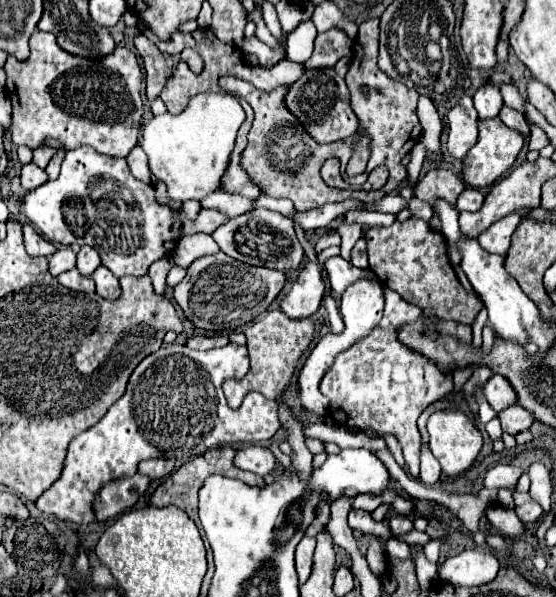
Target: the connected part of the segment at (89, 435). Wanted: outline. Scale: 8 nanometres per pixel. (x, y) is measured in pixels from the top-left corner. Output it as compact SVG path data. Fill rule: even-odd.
M168 344L152 352L134 368L124 396L114 402L106 416L70 442L60 478L36 500L36 508L60 520L90 524L94 520L94 496L110 480L134 476L140 460L188 460L224 444L270 440L280 428L276 402L248 392L240 408L232 410L222 392L226 380L240 380L248 368L248 350L240 344L210 350ZM154 402L162 402L160 408L154 408Z

